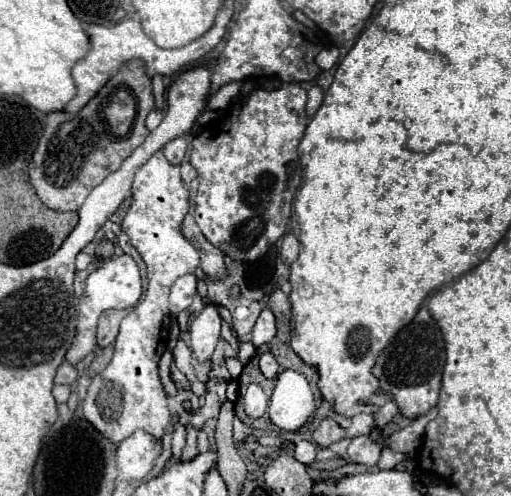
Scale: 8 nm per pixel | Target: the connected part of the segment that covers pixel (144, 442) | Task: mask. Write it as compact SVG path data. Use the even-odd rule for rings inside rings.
M136 430L132 436L118 444L116 450L118 476L124 480L144 480L144 476L152 470L160 450L162 446L150 434Z

